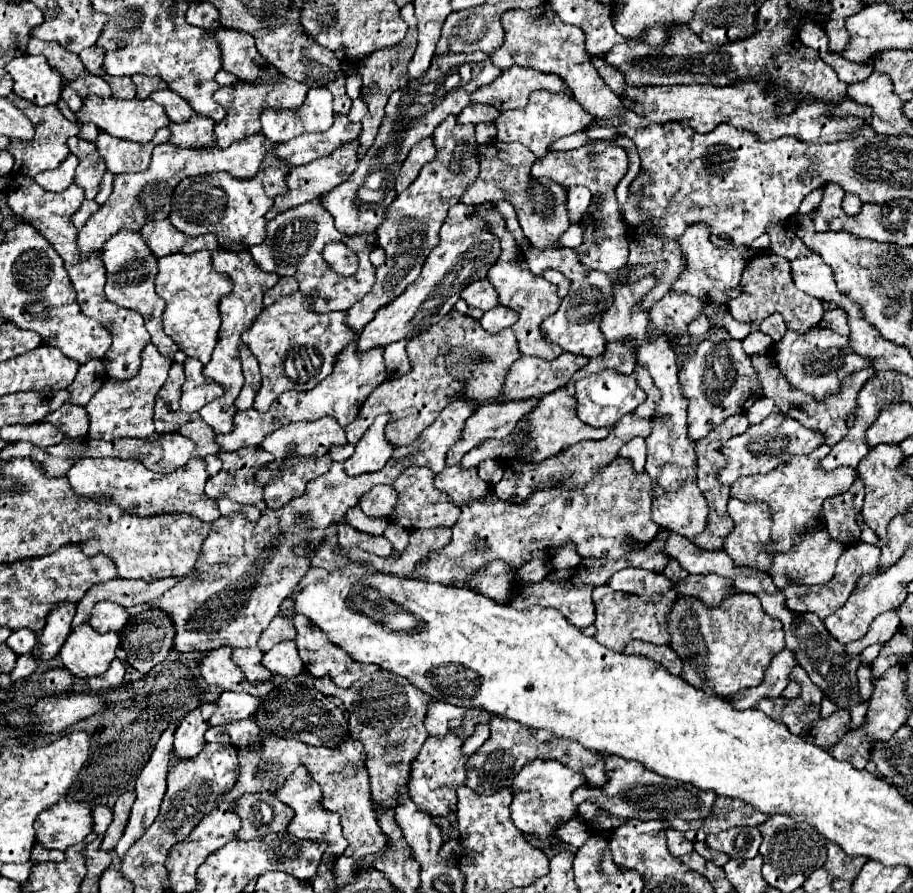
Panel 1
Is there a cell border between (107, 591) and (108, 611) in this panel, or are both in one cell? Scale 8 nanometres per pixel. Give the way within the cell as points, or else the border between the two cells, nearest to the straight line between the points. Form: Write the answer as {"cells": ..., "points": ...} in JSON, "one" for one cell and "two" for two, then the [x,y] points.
{"cells":"two","points":[[89,623],[92,608],[96,605],[96,602],[109,600],[127,609]]}

